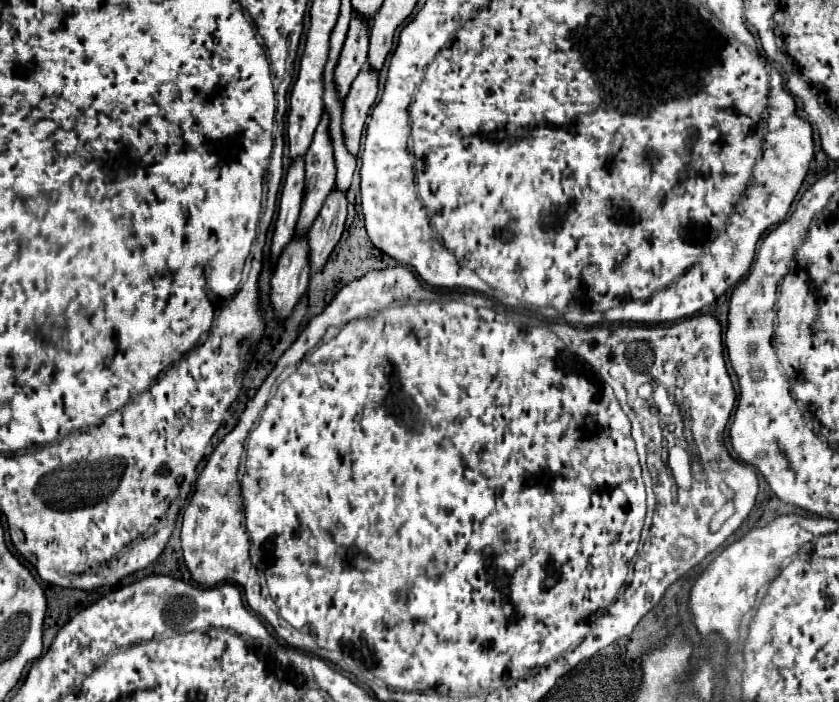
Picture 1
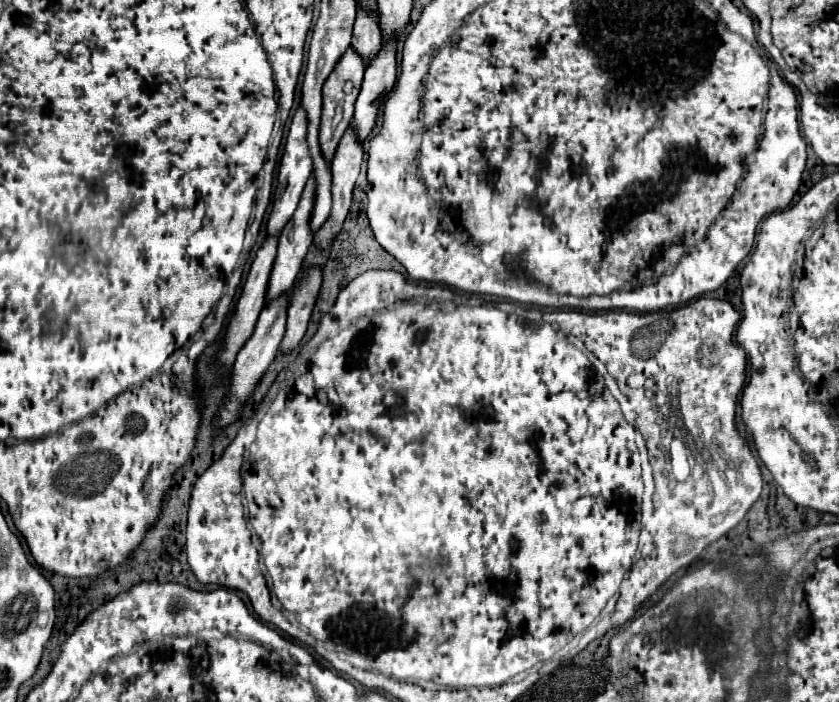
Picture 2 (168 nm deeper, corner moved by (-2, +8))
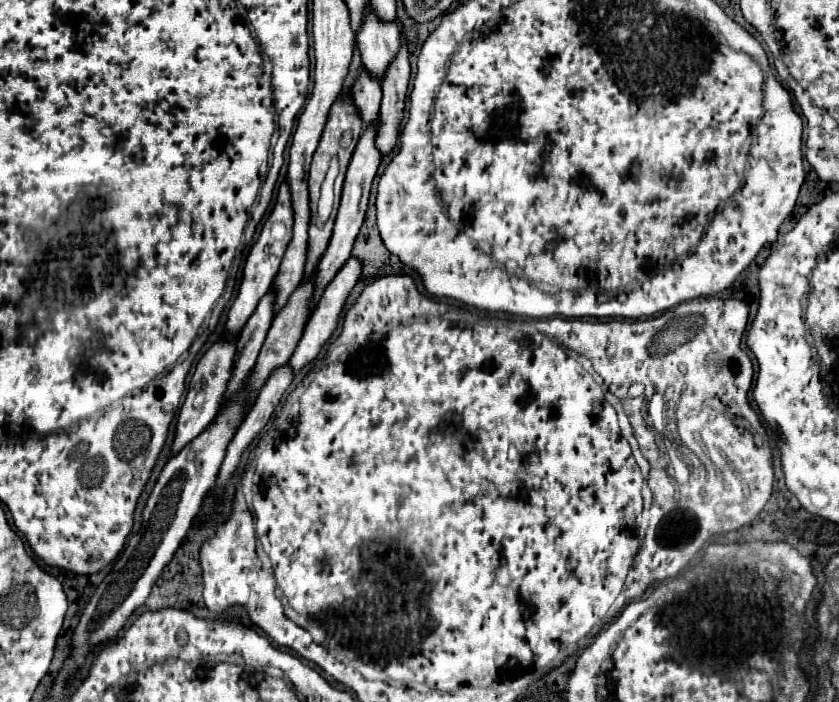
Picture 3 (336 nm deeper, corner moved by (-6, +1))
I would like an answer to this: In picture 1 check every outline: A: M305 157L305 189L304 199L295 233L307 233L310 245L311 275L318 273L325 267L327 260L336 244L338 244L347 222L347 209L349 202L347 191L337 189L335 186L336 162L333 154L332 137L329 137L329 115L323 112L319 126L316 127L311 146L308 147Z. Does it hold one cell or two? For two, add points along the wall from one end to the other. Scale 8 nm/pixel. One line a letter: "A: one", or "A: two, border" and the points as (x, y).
A: two, border (334, 184), (324, 198), (307, 232)

